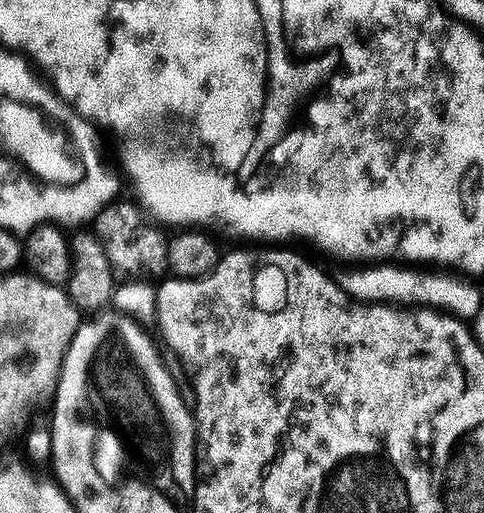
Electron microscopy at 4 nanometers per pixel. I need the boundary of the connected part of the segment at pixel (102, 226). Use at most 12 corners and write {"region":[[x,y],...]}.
{"region":[[132,200],[92,222],[114,274],[166,276],[168,240]]}

